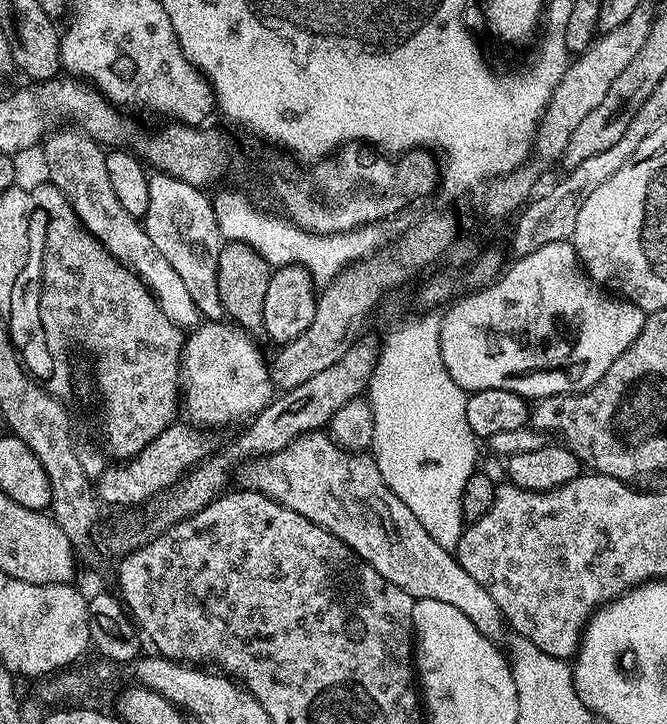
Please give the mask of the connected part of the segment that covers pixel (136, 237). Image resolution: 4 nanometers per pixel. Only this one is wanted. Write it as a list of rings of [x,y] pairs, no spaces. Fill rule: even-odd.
[[[64,126],[53,131],[43,141],[43,148],[44,164],[48,167],[47,179],[68,199],[86,231],[102,242],[115,260],[126,265],[152,291],[162,314],[166,314],[170,322],[182,330],[197,327],[202,317],[194,306],[194,298],[190,298],[186,291],[186,282],[182,282],[174,266],[162,258],[158,246],[150,242],[150,234],[146,234],[143,223],[138,222],[137,217],[126,214],[122,202],[118,202],[110,174],[106,171],[105,149],[76,126]]]

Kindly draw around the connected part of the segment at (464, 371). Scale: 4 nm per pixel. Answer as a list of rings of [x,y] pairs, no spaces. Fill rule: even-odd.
[[[569,241],[550,242],[549,245],[542,246],[533,253],[513,259],[503,269],[499,278],[479,290],[472,290],[469,296],[462,297],[445,316],[439,317],[440,353],[442,362],[446,362],[446,370],[450,374],[450,378],[454,378],[454,382],[458,386],[462,386],[469,394],[482,390],[510,390],[529,402],[544,400],[547,396],[570,396],[585,392],[586,389],[594,387],[600,381],[602,374],[606,374],[606,370],[610,370],[612,363],[632,345],[634,338],[638,338],[644,325],[645,315],[644,309],[639,308],[637,304],[613,298],[605,289],[597,286],[592,277],[581,267],[580,259],[576,257],[576,249]]]

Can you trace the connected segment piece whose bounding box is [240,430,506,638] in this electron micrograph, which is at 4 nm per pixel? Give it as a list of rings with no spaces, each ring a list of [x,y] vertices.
[[[317,430],[299,436],[290,446],[259,457],[248,466],[240,476],[245,489],[260,492],[322,526],[378,570],[386,582],[406,590],[413,601],[434,598],[434,602],[446,602],[466,614],[489,638],[505,631],[506,621],[494,598],[462,570],[449,549],[434,542],[434,538],[422,530],[422,522],[418,522],[406,504],[382,482],[371,455],[341,450],[332,443],[327,431]]]

